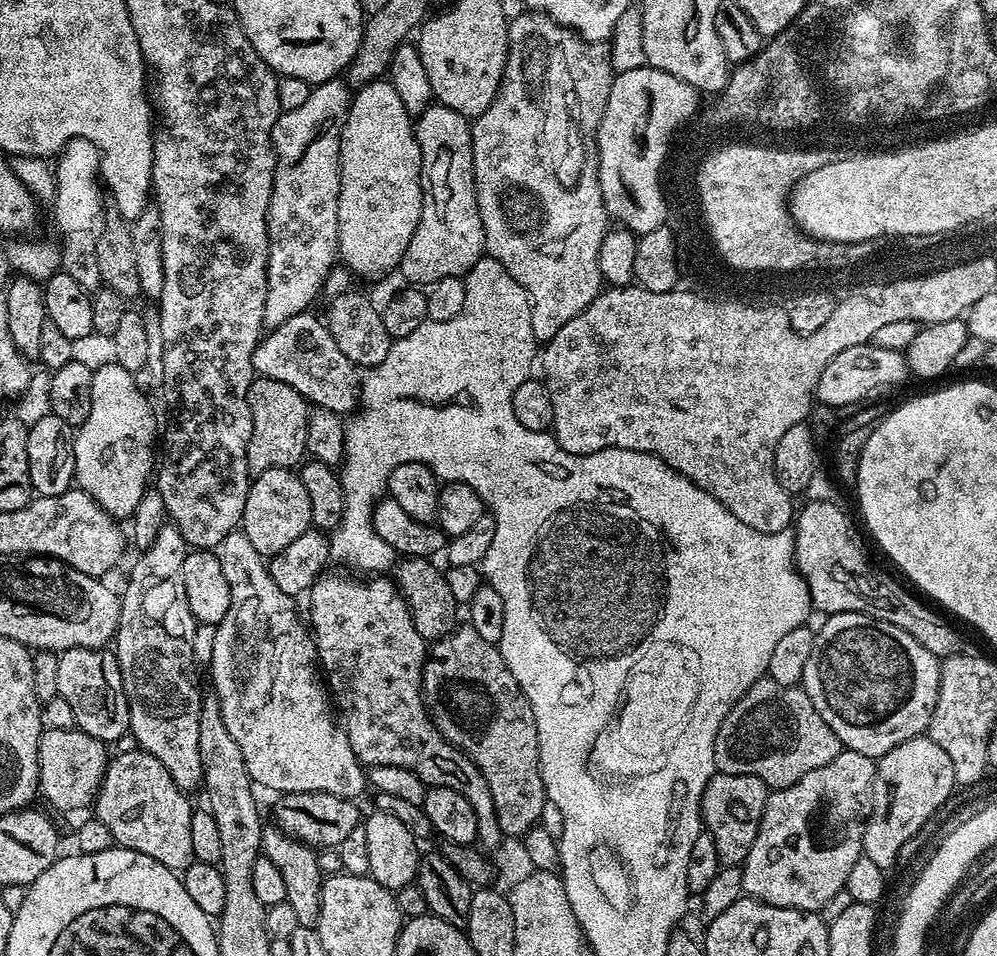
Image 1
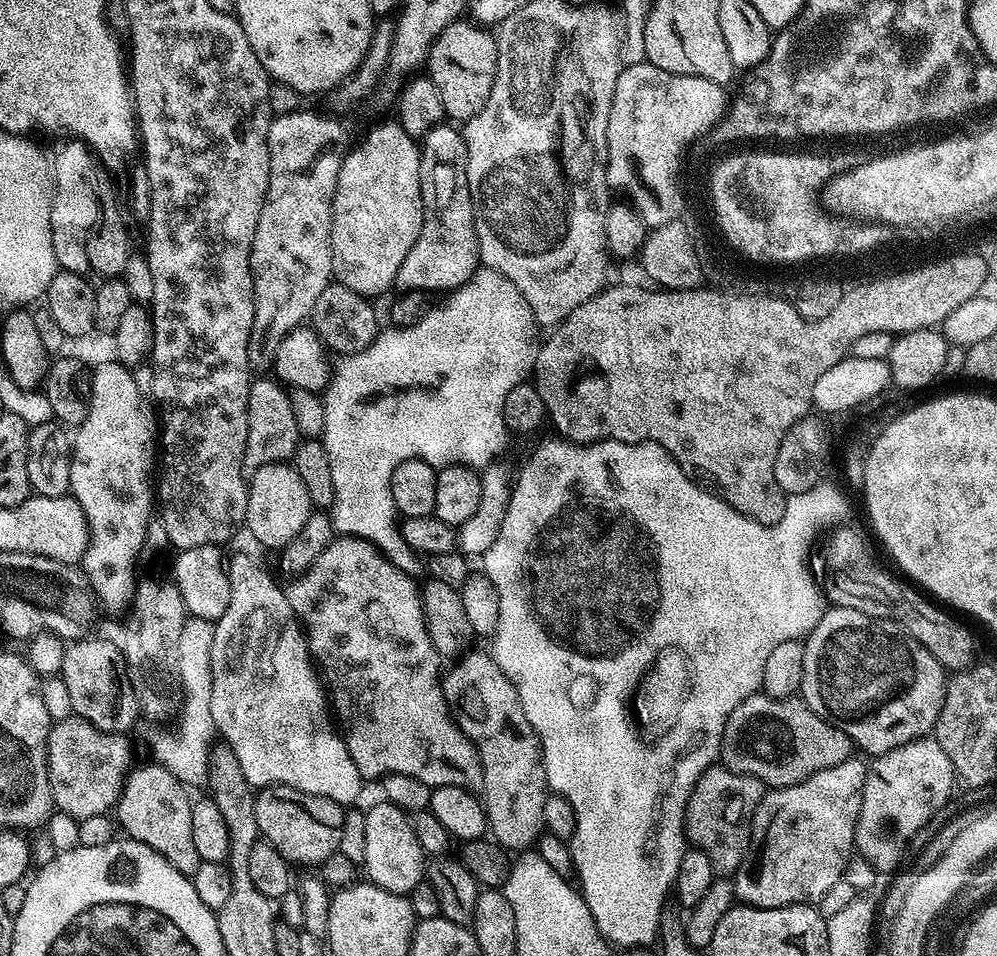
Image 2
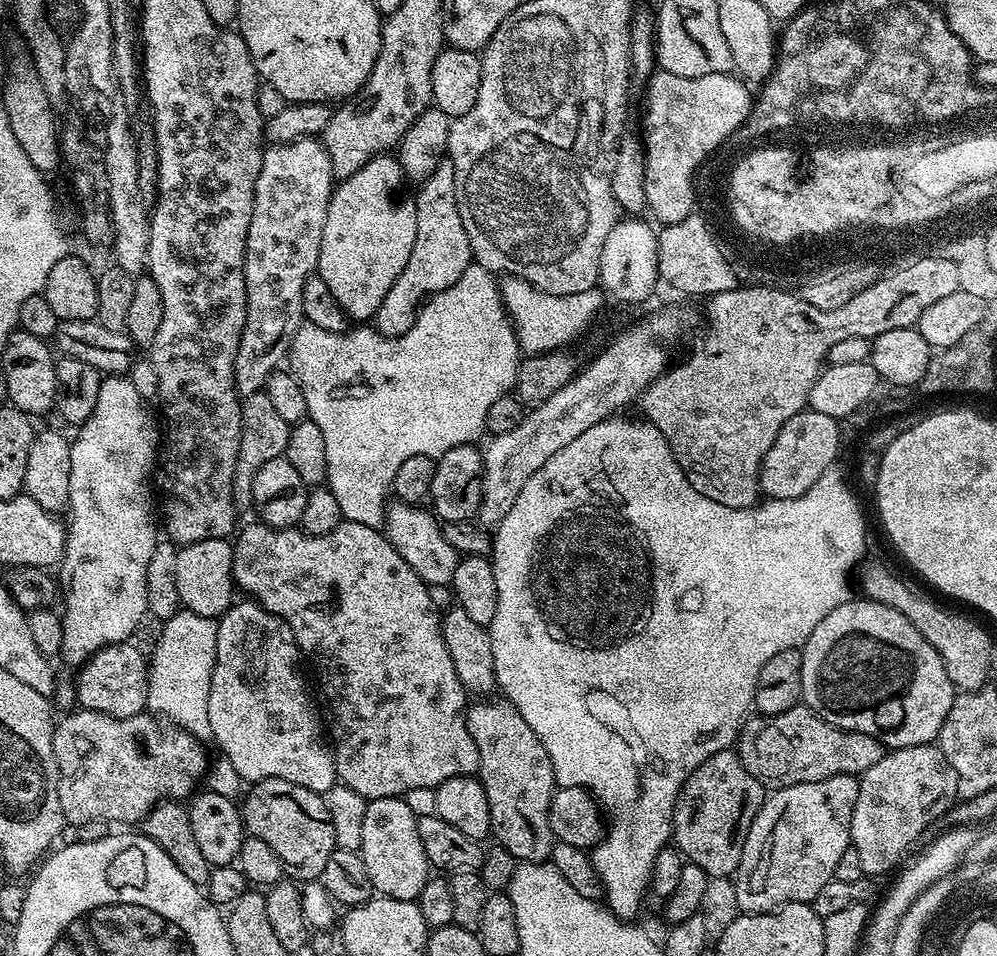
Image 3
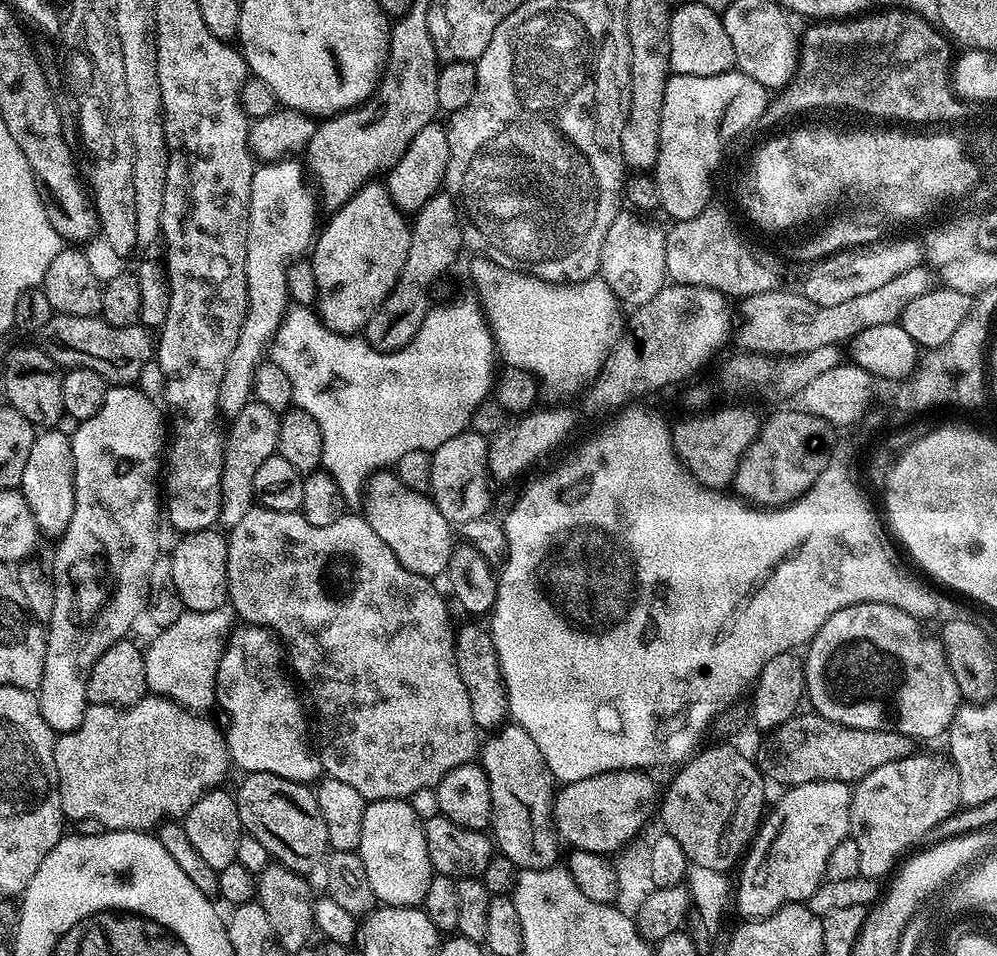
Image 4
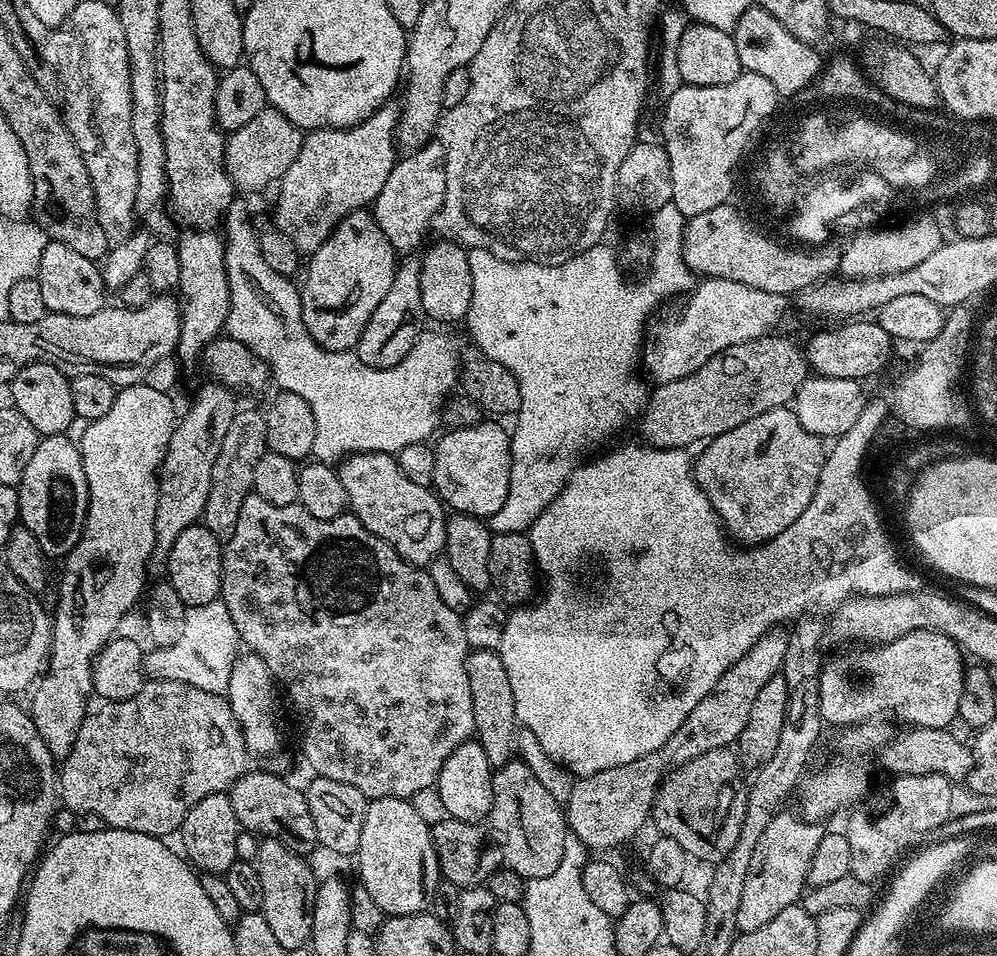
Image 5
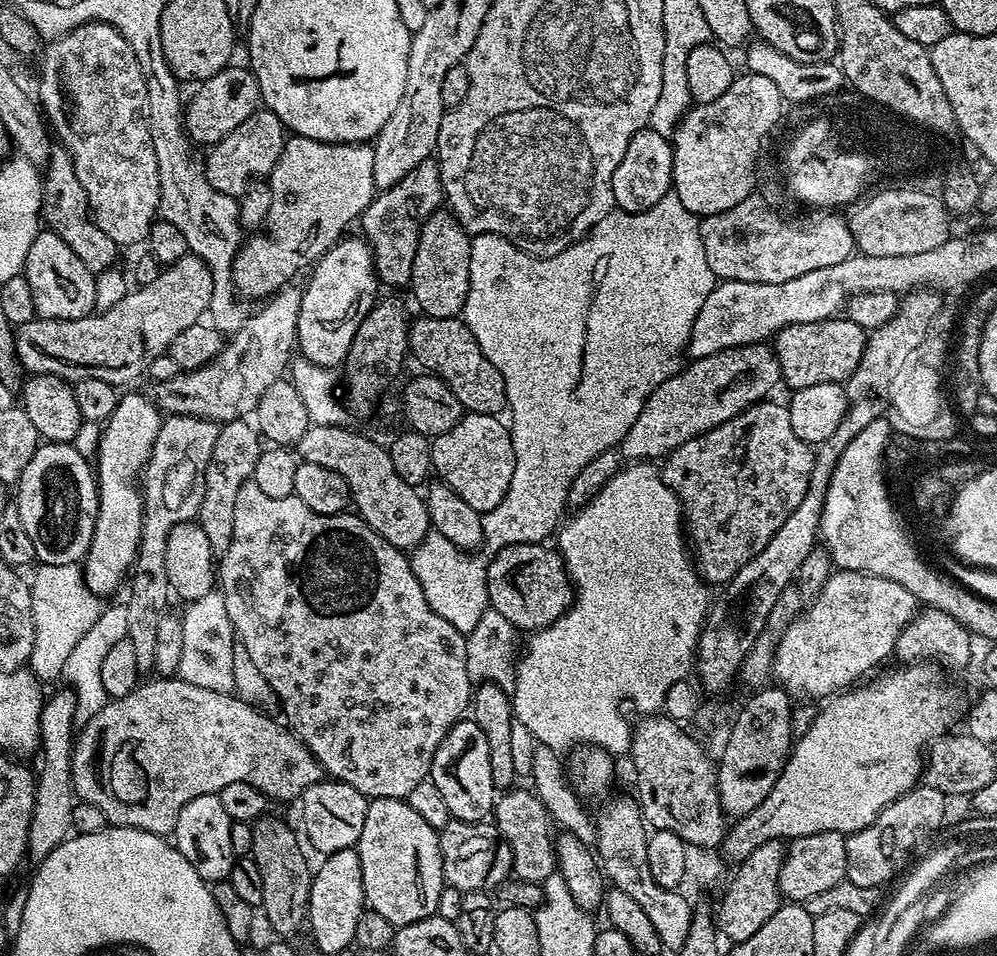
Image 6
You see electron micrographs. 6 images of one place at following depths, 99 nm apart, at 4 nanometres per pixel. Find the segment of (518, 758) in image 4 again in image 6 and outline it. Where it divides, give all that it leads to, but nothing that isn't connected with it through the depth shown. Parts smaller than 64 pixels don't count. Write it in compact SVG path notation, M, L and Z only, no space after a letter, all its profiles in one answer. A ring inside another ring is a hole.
M516 786L505 791L497 799L494 805L494 823L504 841L510 846L515 879L543 884L546 878L555 876L558 872L556 867L557 833L552 832L552 828L554 829L552 813L546 810L546 806L542 806L535 791L520 787Z

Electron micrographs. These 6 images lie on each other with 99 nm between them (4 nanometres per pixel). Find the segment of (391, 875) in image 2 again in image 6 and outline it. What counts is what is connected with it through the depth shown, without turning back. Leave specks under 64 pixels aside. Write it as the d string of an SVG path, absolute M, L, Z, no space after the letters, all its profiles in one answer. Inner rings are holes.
M407 799L372 800L369 803L366 810L366 823L362 826L358 851L362 862L364 902L371 911L382 914L382 918L386 918L386 922L390 922L396 928L406 926L410 922L422 922L422 918L430 918L436 915L438 898L446 887L444 871L442 870L440 838L437 829L431 828L409 806Z

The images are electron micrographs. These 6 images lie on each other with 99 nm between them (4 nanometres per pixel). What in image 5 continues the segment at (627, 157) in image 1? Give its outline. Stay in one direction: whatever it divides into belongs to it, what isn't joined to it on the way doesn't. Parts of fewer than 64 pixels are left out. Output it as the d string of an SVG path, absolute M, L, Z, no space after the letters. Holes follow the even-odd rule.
M741 71L740 76L734 78L734 82L726 82L726 86L681 83L680 88L663 101L664 121L660 128L664 131L662 143L670 158L671 204L678 206L685 218L706 214L706 210L720 205L728 192L733 160L760 117L772 108L777 95L762 74Z

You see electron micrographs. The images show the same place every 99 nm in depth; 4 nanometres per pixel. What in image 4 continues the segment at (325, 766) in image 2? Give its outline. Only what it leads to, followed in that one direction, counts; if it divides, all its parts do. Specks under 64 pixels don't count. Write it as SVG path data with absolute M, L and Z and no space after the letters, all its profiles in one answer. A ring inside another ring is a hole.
M255 626L232 628L221 654L221 661L218 662L215 703L228 715L228 728L226 724L228 755L231 763L241 768L241 773L278 774L278 778L306 785L321 779L320 757L314 751L313 745L312 748L308 745L310 724L308 728L307 722L304 721L304 708L296 697L295 687L297 688L297 685L290 679L285 661L282 659L281 641L273 633L267 628Z

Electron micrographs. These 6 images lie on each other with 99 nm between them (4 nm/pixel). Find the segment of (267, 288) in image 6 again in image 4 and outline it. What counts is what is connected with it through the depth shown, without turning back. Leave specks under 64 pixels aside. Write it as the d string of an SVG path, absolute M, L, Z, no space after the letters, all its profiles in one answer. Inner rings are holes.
M416 2L405 16L399 17L391 25L388 33L387 64L376 91L356 108L321 119L317 123L314 138L310 138L306 149L306 172L318 193L319 203L323 206L325 204L328 210L340 208L362 185L371 184L383 177L396 165L398 158L406 154L406 146L410 146L414 134L418 134L422 126L433 123L439 112L438 57L428 30L428 4Z

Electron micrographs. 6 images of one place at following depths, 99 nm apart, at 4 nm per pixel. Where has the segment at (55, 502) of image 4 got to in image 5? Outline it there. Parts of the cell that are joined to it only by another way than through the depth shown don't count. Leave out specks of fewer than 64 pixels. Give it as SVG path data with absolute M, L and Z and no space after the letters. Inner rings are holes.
M71 435L45 436L40 441L26 474L22 474L18 485L20 493L19 523L38 538L45 557L63 558L78 542L84 529L84 519L88 513L88 487L84 459Z

